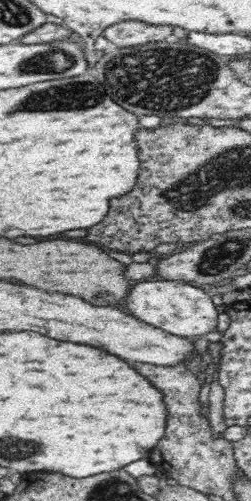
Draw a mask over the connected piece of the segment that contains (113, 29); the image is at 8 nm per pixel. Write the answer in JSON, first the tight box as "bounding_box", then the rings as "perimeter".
{"bounding_box":[103,20,171,48],"perimeter":[[[123,20],[107,26],[103,36],[117,48],[131,48],[161,42],[171,34],[171,26],[153,26],[139,20]]]}

